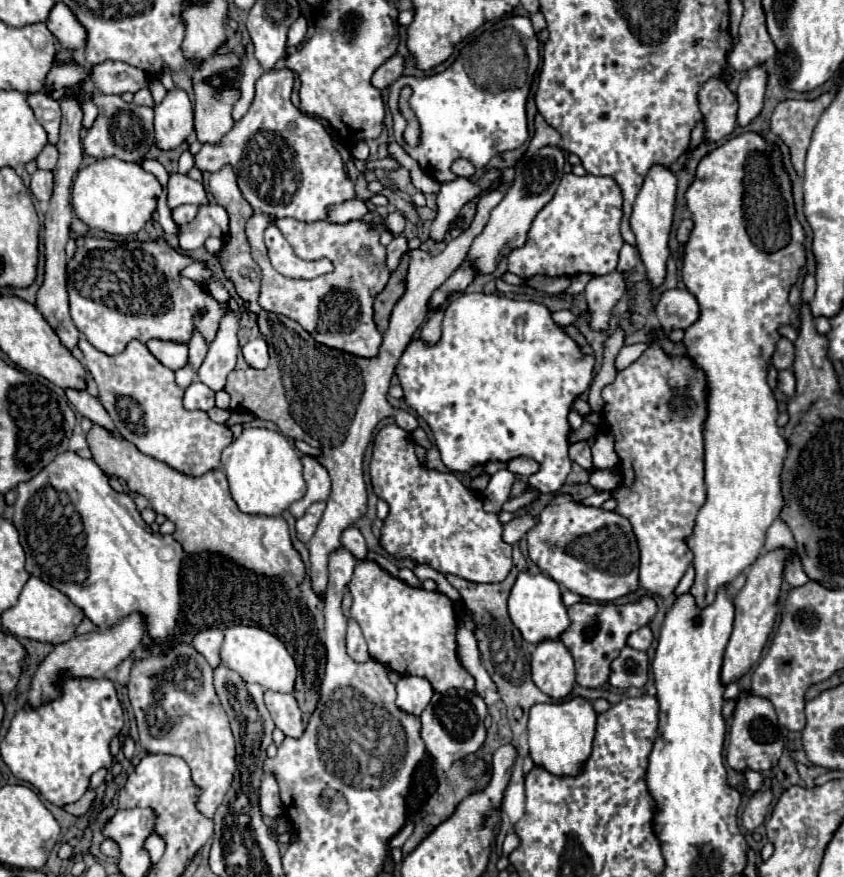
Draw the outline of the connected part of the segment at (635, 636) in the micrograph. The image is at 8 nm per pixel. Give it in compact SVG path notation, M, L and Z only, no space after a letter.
M643 626L643 628L639 628L637 632L633 632L629 638L627 638L627 644L631 646L631 648L635 648L635 650L647 650L649 646L651 646L651 640L653 640L653 636L651 636L651 630L649 630L649 626Z

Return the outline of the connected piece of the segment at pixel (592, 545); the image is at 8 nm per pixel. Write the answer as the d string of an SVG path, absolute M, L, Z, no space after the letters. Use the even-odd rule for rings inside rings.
M555 494L553 504L549 504L539 514L537 526L531 528L531 532L527 532L527 544L529 544L529 556L541 568L541 572L545 572L557 584L565 586L567 590L587 600L611 602L639 588L639 548L635 542L635 534L631 530L629 520L615 512L603 512L599 508L589 508L589 506L575 502L567 494Z

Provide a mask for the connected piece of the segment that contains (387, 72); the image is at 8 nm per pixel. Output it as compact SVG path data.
M395 54L375 70L375 74L371 78L371 84L379 90L385 90L387 86L391 86L401 76L401 72L403 72L403 58Z

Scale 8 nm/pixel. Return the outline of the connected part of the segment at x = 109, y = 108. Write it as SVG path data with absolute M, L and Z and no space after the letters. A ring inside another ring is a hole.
M95 94L95 104L99 108L99 116L93 128L83 138L83 150L95 158L115 156L125 162L141 162L145 160L149 148L155 144L153 134L153 108L149 106L135 106L121 100L121 96L105 96Z

